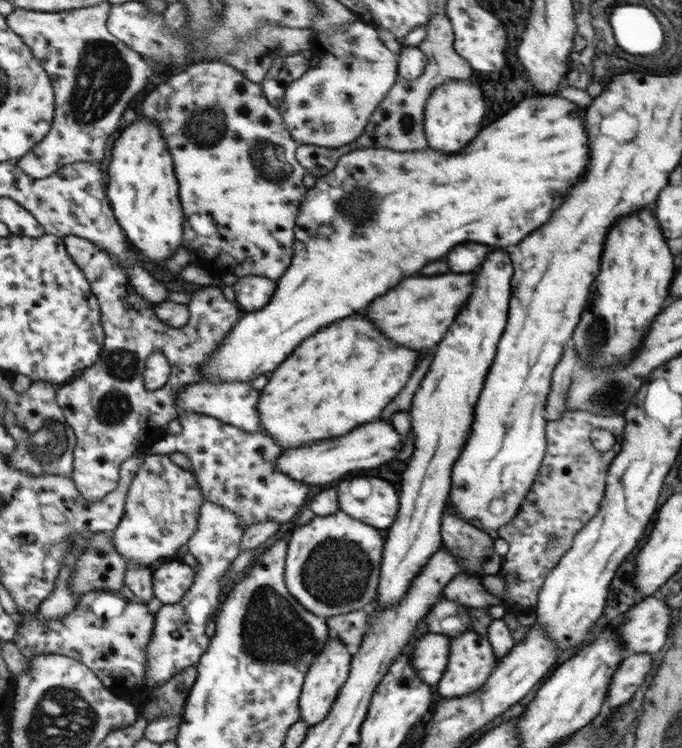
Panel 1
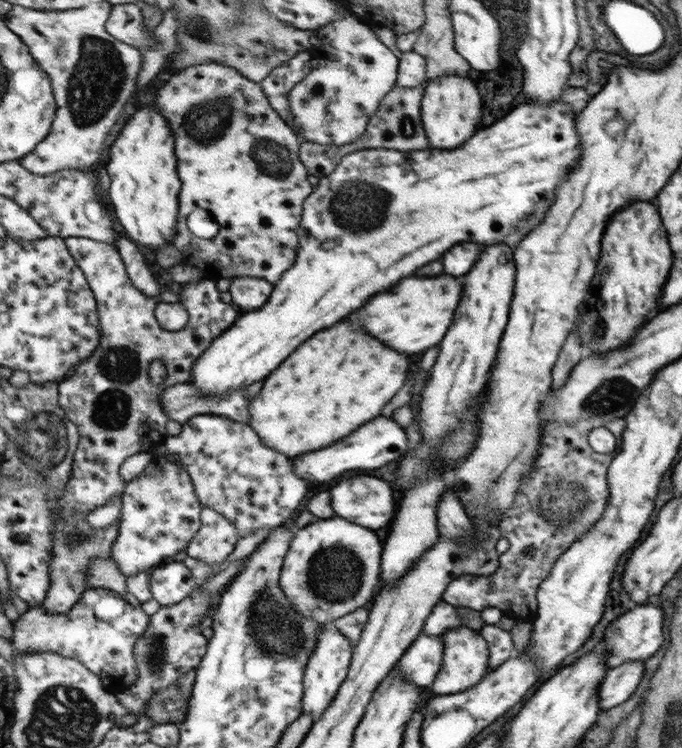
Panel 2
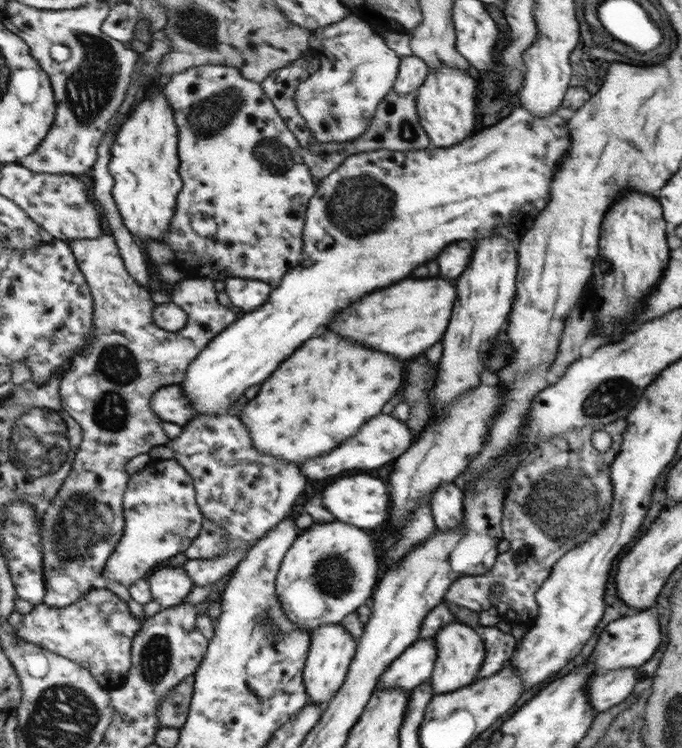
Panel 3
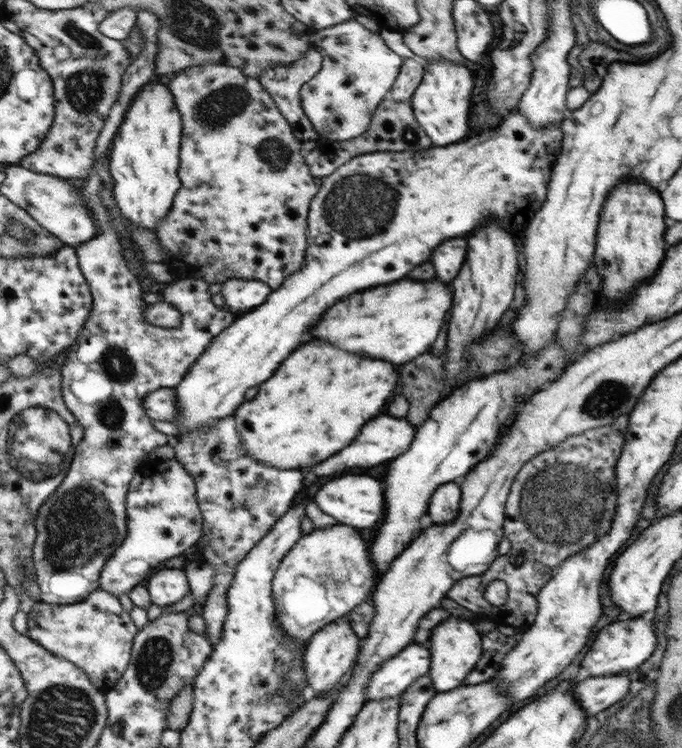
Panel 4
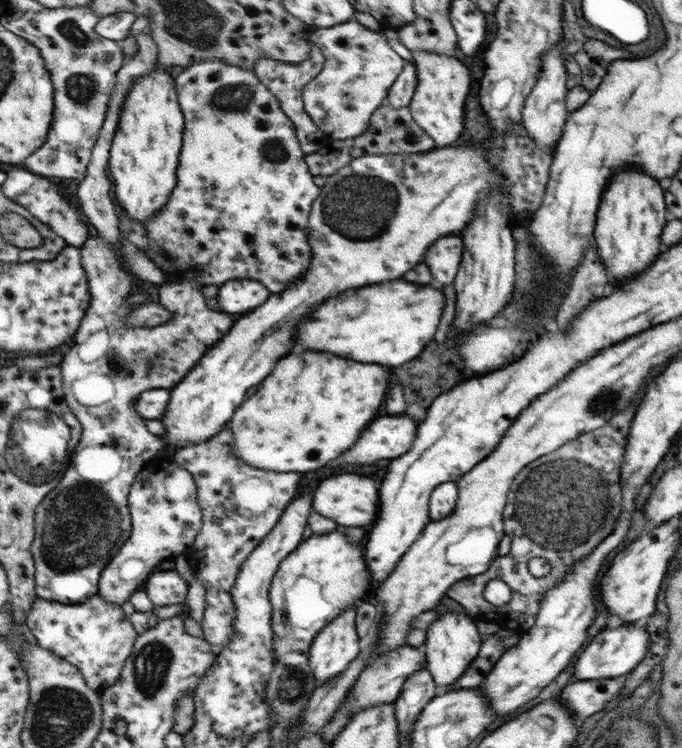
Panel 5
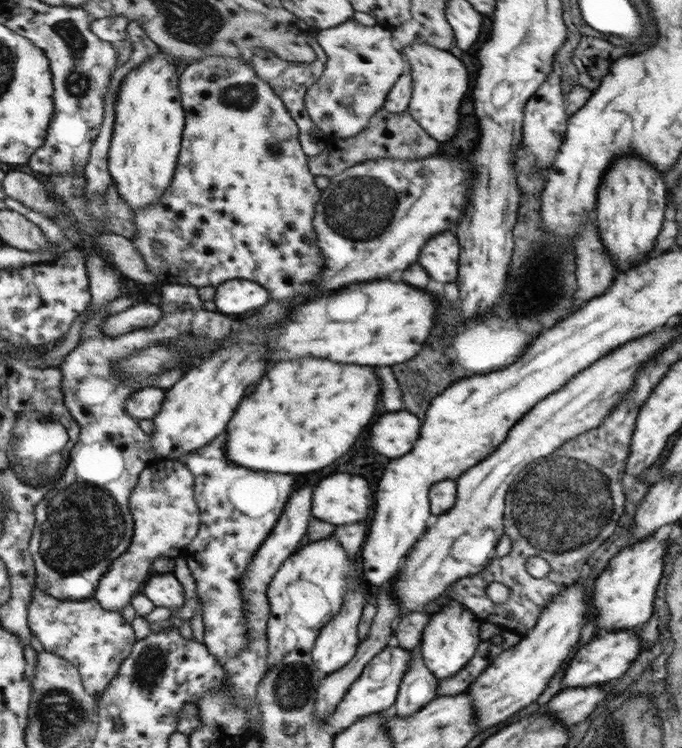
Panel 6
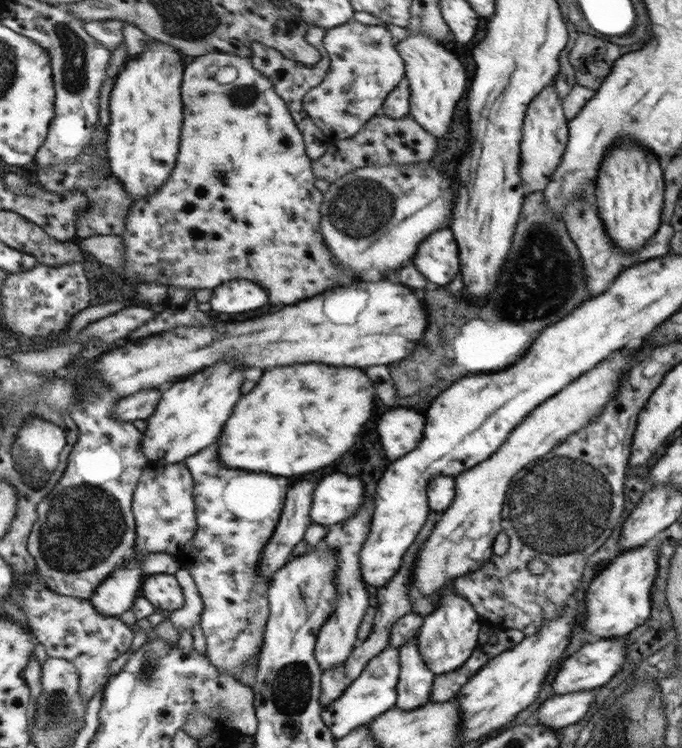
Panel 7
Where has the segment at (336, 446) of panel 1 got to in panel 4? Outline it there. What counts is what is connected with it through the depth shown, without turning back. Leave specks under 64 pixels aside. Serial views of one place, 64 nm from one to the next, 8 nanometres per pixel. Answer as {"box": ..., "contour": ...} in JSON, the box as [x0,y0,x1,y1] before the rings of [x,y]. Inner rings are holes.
{"box":[309,416,415,476],"contour":[[[377,416],[365,424],[365,430],[357,434],[353,444],[345,446],[341,454],[335,454],[333,458],[325,458],[325,462],[319,462],[309,468],[315,476],[329,476],[335,472],[341,472],[345,468],[369,468],[373,464],[381,464],[394,459],[408,450],[408,447],[415,440],[415,428],[405,418],[391,418],[391,416]]]}

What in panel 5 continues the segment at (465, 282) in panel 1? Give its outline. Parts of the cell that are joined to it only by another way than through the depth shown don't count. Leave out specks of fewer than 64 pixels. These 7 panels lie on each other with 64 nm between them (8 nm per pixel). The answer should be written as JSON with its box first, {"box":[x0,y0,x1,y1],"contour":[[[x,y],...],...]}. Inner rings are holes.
{"box":[297,280,445,366],"contour":[[[401,280],[383,282],[361,290],[349,290],[349,294],[333,298],[333,302],[321,306],[321,310],[317,310],[317,314],[309,318],[305,326],[301,326],[301,334],[297,334],[297,338],[301,348],[327,350],[357,362],[399,366],[415,358],[421,348],[431,342],[443,306],[445,296],[441,289],[417,286]]]}

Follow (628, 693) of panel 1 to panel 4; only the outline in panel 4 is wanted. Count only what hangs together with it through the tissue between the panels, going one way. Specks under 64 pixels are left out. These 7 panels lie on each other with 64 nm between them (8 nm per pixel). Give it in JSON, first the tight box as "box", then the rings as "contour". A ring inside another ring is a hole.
{"box":[571,672,629,716],"contour":[[[627,672],[609,676],[588,676],[580,682],[574,682],[571,690],[585,715],[591,716],[621,700],[629,690],[629,682]]]}

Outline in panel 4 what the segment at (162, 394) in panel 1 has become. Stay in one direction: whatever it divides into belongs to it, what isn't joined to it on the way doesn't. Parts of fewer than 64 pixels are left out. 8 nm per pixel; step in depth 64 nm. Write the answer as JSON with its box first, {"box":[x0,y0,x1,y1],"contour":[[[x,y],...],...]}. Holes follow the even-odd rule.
{"box":[34,165,238,605],"contour":[[[95,165],[90,171],[89,177],[80,183],[80,188],[81,195],[83,195],[85,203],[87,203],[89,209],[93,211],[93,217],[95,217],[95,221],[97,221],[97,225],[99,225],[99,234],[97,234],[95,238],[92,238],[87,242],[81,242],[81,246],[76,247],[77,254],[80,255],[81,270],[84,271],[84,275],[88,279],[89,286],[92,289],[94,306],[92,314],[88,320],[88,324],[86,325],[86,328],[84,329],[84,332],[79,340],[78,346],[69,350],[69,353],[64,357],[60,368],[62,372],[63,398],[65,399],[67,408],[73,412],[75,418],[77,418],[77,420],[81,423],[81,426],[83,426],[84,440],[81,444],[79,444],[79,447],[75,452],[73,462],[70,465],[70,469],[67,472],[65,480],[61,483],[61,486],[55,490],[54,494],[47,498],[47,502],[43,504],[43,508],[39,510],[35,520],[38,536],[36,543],[34,544],[34,560],[36,575],[41,586],[40,601],[57,605],[69,605],[83,602],[84,600],[87,600],[87,597],[89,597],[93,591],[101,588],[100,578],[102,572],[105,570],[107,561],[109,561],[109,559],[115,554],[116,550],[121,547],[123,541],[127,539],[129,534],[128,494],[129,489],[132,486],[132,480],[140,469],[145,466],[142,462],[146,460],[149,452],[153,452],[155,448],[159,448],[160,446],[173,443],[174,439],[170,438],[167,434],[164,434],[163,431],[160,431],[157,427],[155,427],[155,425],[153,425],[153,419],[147,415],[147,411],[145,411],[145,400],[153,392],[156,392],[156,390],[179,386],[179,384],[181,384],[181,382],[185,379],[185,374],[188,367],[192,365],[201,353],[203,353],[203,351],[207,348],[207,345],[211,343],[211,340],[215,338],[219,332],[222,332],[225,328],[227,328],[231,322],[234,322],[234,319],[237,318],[238,315],[231,314],[231,312],[227,311],[225,308],[218,309],[217,306],[211,302],[211,294],[207,291],[207,288],[209,288],[208,282],[199,279],[184,279],[177,280],[175,283],[167,284],[163,290],[163,300],[171,304],[174,308],[177,308],[184,315],[183,325],[177,329],[169,329],[150,324],[146,319],[146,311],[150,308],[150,305],[143,300],[145,292],[143,292],[143,286],[141,286],[141,278],[136,274],[133,274],[133,271],[129,268],[128,260],[124,256],[124,248],[121,238],[119,238],[119,232],[115,230],[115,224],[113,224],[113,218],[111,218],[111,214],[109,214],[109,208],[107,208],[107,206],[105,206],[105,202],[101,200],[103,180],[101,180],[101,176],[97,174]]]}

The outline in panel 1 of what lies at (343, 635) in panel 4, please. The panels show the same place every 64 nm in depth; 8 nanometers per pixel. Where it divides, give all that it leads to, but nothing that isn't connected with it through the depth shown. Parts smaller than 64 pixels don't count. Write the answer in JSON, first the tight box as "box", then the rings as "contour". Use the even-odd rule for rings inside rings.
{"box":[299,634,351,728],"contour":[[[331,634],[321,653],[313,658],[303,682],[303,692],[300,693],[299,708],[300,720],[303,720],[308,728],[313,724],[324,720],[332,708],[333,702],[339,696],[339,690],[347,680],[351,669],[351,652],[336,635]]]}

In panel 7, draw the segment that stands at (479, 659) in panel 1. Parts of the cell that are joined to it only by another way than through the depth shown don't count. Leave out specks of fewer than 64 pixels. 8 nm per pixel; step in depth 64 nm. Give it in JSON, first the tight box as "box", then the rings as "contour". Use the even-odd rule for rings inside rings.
{"box":[416,583,479,676],"contour":[[[450,583],[439,592],[439,604],[423,617],[417,628],[416,645],[425,666],[436,676],[453,672],[460,668],[471,656],[471,648],[477,644],[479,622],[473,606],[453,592]]]}

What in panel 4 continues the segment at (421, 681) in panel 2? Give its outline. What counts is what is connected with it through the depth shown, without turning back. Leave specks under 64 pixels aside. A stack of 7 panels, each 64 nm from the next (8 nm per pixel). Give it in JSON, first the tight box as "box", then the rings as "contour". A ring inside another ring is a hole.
{"box":[365,644,431,701],"contour":[[[426,644],[405,646],[401,653],[385,660],[371,676],[365,688],[365,701],[385,697],[398,697],[409,685],[429,672],[431,654]]]}

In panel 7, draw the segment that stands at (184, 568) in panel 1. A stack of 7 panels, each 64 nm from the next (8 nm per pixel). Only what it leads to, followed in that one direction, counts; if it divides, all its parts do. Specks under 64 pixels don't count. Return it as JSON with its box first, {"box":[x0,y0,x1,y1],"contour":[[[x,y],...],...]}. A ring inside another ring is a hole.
{"box":[142,574,185,612],"contour":[[[172,574],[147,575],[142,592],[157,609],[163,611],[173,612],[185,605],[184,588]]]}

